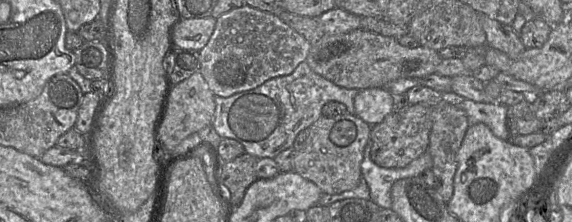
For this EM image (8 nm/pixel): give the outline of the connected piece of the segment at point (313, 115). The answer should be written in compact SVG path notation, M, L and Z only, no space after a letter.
M306 61L301 62L289 75L272 78L262 85L250 91L244 91L229 97L214 97L215 114L213 128L221 138L230 138L241 143L248 153L257 159L275 158L282 151L290 148L297 135L304 129L308 129L322 115L322 108L328 102L341 102L347 112L355 115L354 98L360 89L348 89L340 87L315 73Z

